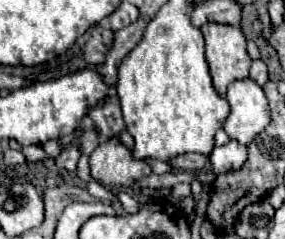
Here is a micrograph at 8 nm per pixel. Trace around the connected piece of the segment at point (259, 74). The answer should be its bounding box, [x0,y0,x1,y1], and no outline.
[249,58,269,84]

